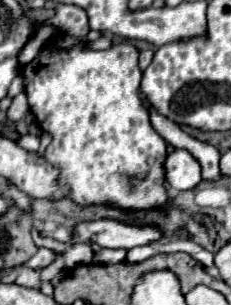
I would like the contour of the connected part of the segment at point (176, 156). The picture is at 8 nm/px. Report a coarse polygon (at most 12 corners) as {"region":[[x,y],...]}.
{"region":[[184,149],[168,153],[166,181],[174,189],[194,189],[200,165]]}

